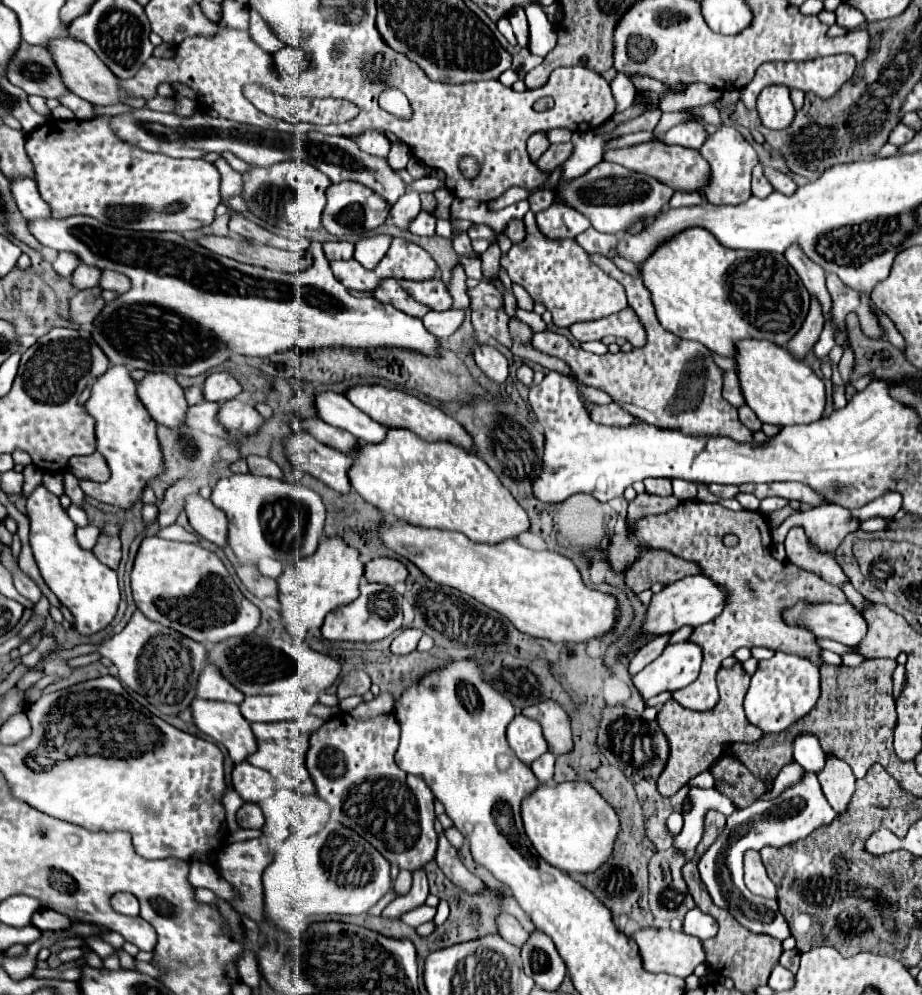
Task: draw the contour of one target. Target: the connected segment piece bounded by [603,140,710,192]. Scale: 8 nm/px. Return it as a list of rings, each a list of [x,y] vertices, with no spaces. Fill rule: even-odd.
[[[660,140],[658,142],[644,142],[630,148],[609,150],[604,153],[603,160],[622,164],[634,172],[648,174],[662,184],[668,184],[674,190],[682,192],[702,192],[704,186],[710,184],[710,164],[700,156],[698,150],[684,148],[684,146],[666,146]]]

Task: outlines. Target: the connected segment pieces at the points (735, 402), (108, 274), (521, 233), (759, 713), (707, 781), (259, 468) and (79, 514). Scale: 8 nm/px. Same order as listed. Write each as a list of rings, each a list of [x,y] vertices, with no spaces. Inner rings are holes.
[[[714,354],[714,362],[724,370],[724,390],[722,396],[736,408],[744,406],[746,400],[742,398],[742,390],[738,384],[738,374],[736,374],[736,366],[732,366],[732,360],[722,360],[722,356]]]
[[[104,270],[102,280],[100,280],[100,286],[102,286],[104,290],[114,290],[114,292],[118,292],[118,294],[124,294],[124,292],[130,290],[132,282],[130,282],[128,276],[124,276],[124,274],[120,274],[120,272]]]
[[[516,220],[516,222],[510,222],[510,224],[506,226],[504,234],[506,234],[514,244],[518,244],[518,242],[524,240],[524,236],[526,236],[526,228],[524,228],[522,220]]]
[[[776,652],[770,660],[760,660],[752,676],[750,688],[744,698],[746,718],[766,734],[778,734],[804,718],[820,698],[820,672],[818,666],[806,658]]]
[[[707,770],[704,773],[699,774],[698,776],[690,780],[688,785],[689,787],[698,786],[700,788],[711,788],[712,786],[714,786],[714,783],[715,782],[711,771]]]
[[[248,456],[246,460],[248,460],[248,468],[250,468],[250,472],[254,472],[256,476],[274,476],[274,478],[278,478],[278,480],[284,478],[282,468],[280,468],[276,462],[272,462],[270,458]]]
[[[74,504],[68,508],[68,516],[72,518],[72,522],[74,522],[76,526],[86,526],[86,524],[88,524],[88,516],[86,516],[86,512],[84,512],[82,508],[74,506]]]

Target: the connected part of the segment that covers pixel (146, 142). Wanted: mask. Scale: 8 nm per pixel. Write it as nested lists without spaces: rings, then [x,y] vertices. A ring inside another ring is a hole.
[[[140,108],[132,114],[118,114],[114,120],[114,132],[122,136],[122,140],[130,140],[148,152],[162,152],[174,158],[202,158],[210,152],[232,152],[240,160],[252,166],[272,166],[286,160],[304,160],[330,176],[332,182],[342,180],[358,180],[366,184],[390,204],[394,204],[404,194],[404,182],[388,168],[384,158],[370,156],[358,148],[358,144],[346,136],[322,136],[322,132],[306,132],[306,134],[288,134],[278,130],[264,130],[250,124],[212,118],[204,112],[196,112],[192,116],[178,116],[168,112],[154,112],[148,108]]]

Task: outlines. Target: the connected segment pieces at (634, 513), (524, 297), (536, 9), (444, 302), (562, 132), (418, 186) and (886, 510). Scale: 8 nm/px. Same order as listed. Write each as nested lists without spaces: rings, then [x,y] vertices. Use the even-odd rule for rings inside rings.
[[[638,494],[630,506],[628,506],[628,520],[626,524],[630,524],[628,528],[632,530],[634,524],[642,518],[642,516],[650,516],[650,514],[660,514],[660,512],[666,512],[670,510],[672,506],[676,504],[676,498],[660,498],[660,496],[654,496],[654,494]]]
[[[512,284],[513,293],[517,299],[518,306],[524,310],[532,311],[534,308],[534,302],[526,290],[517,284]]]
[[[538,4],[528,6],[526,16],[530,24],[530,52],[536,56],[546,56],[556,46],[556,28]]]
[[[440,276],[430,278],[430,280],[398,280],[398,284],[416,300],[424,302],[432,310],[448,310],[452,304],[452,296],[446,290],[446,284],[442,282]]]
[[[556,128],[548,132],[548,138],[550,138],[550,143],[565,143],[571,140],[573,133],[565,128]]]
[[[427,176],[423,177],[421,179],[415,180],[411,184],[406,184],[405,190],[406,193],[415,190],[418,192],[434,192],[438,189],[447,189],[445,181],[440,181],[439,179],[432,177],[432,176]]]
[[[888,492],[886,496],[880,496],[878,500],[872,500],[864,508],[852,510],[852,516],[856,520],[868,520],[868,518],[874,518],[874,516],[892,520],[894,514],[900,510],[900,504],[902,504],[902,500],[900,500],[898,492]]]

